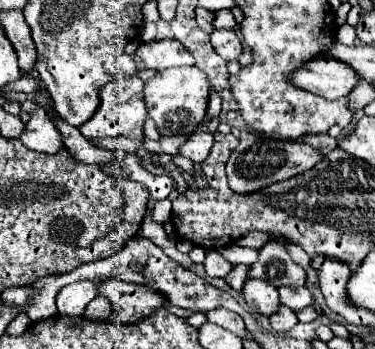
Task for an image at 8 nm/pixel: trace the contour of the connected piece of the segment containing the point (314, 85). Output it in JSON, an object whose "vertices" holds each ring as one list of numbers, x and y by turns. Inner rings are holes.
{"vertices":[[319,55,295,71,293,81,297,87,325,99,347,97,355,89,357,73,347,63,331,55]]}

